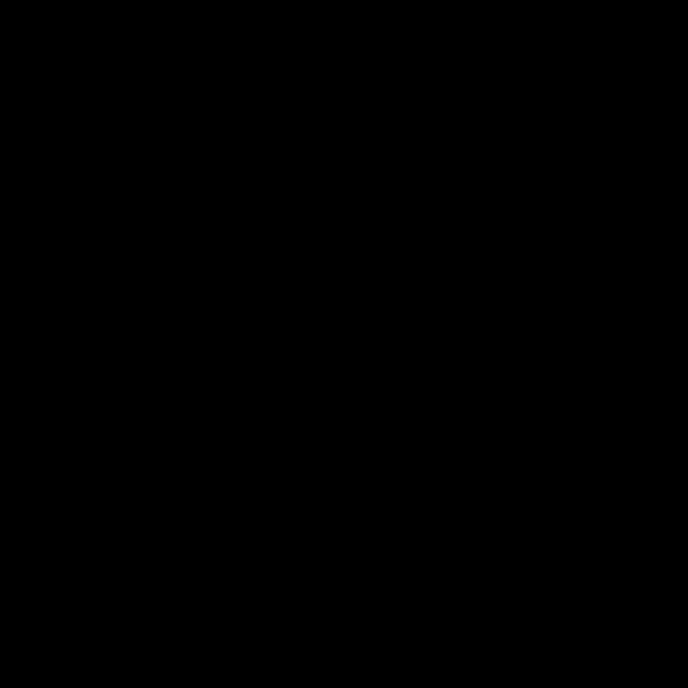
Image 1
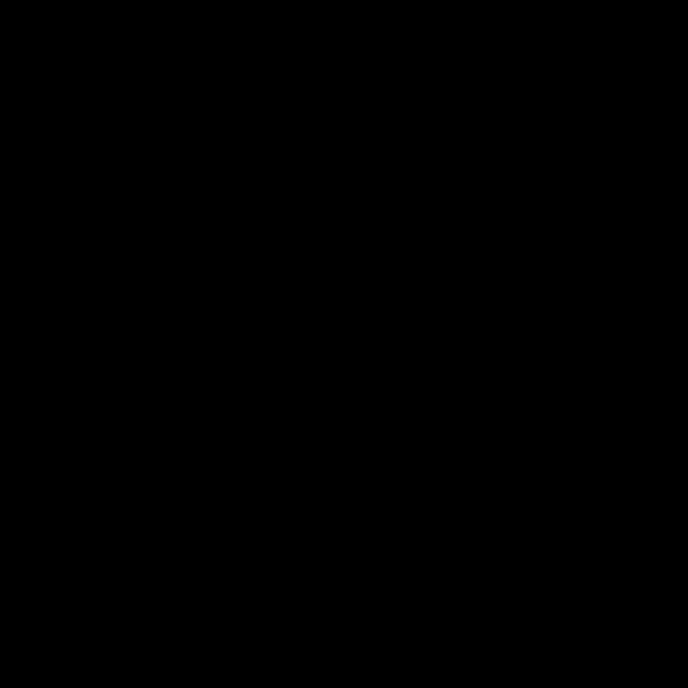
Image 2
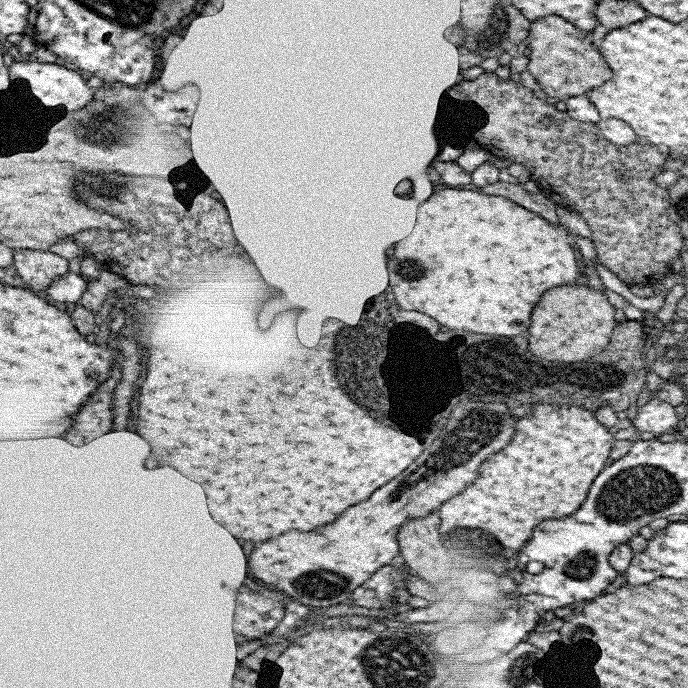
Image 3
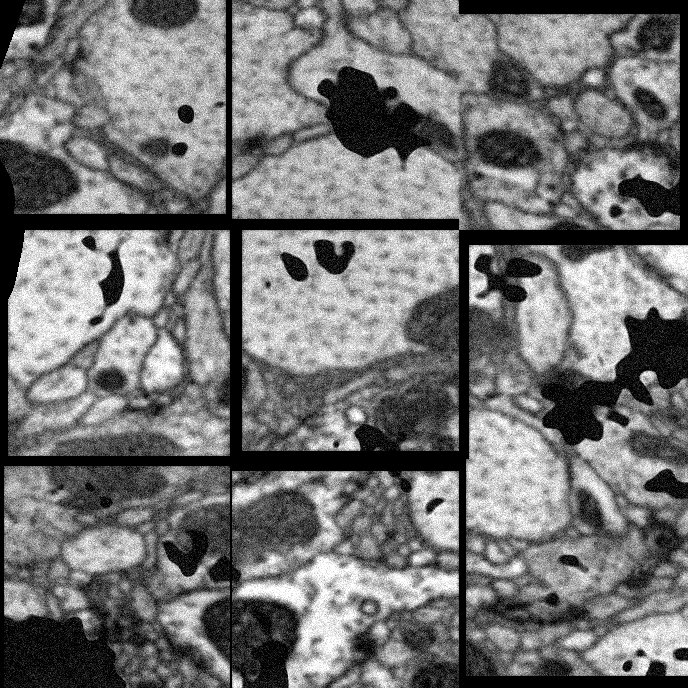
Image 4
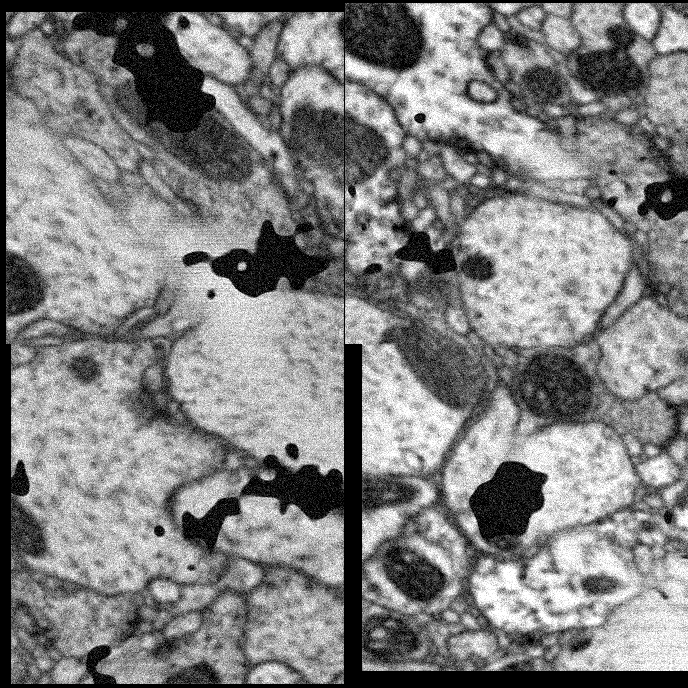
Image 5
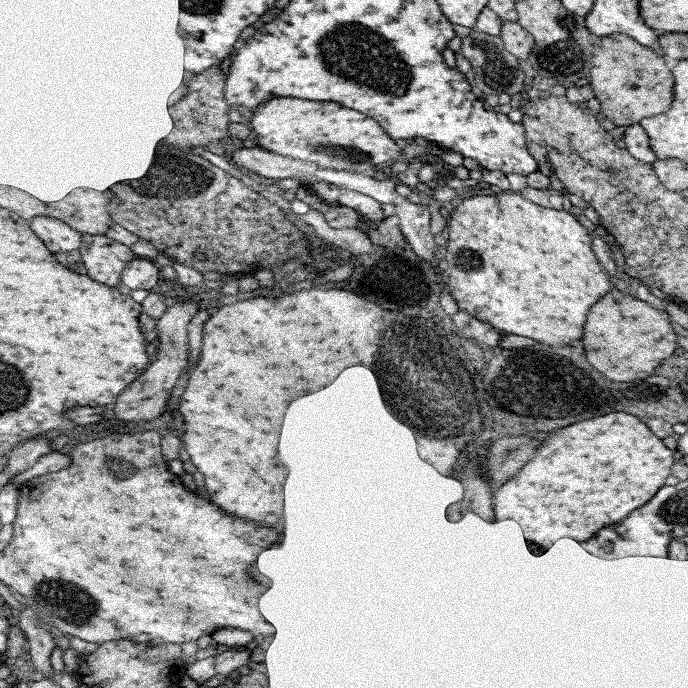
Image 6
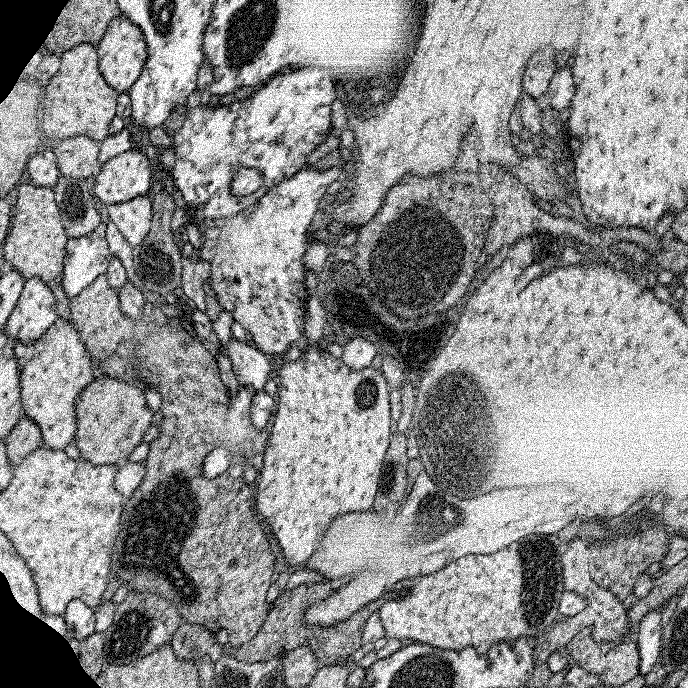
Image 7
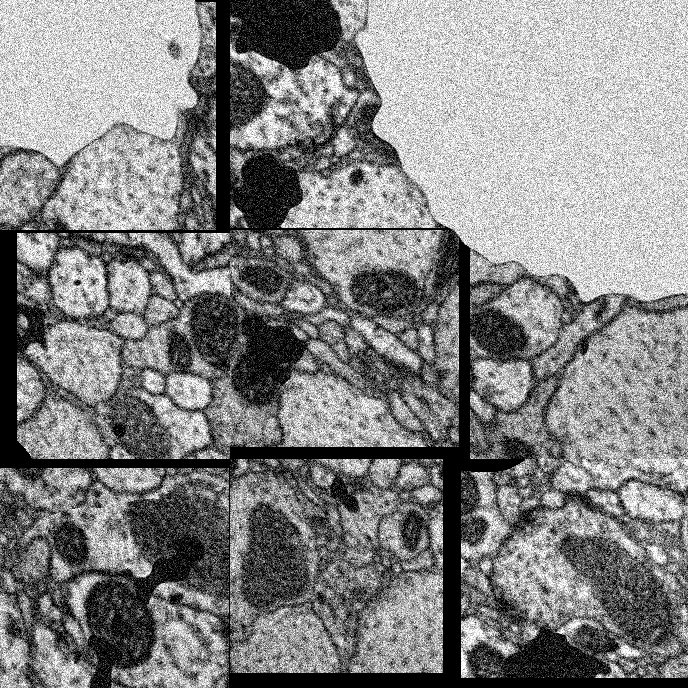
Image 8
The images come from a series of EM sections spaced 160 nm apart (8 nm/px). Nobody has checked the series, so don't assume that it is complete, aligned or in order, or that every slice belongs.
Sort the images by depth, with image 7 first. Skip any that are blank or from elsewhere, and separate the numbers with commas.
7, 3, 6, 5, 4, 8

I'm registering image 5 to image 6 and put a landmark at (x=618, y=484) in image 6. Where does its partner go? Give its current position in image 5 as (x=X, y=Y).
(x=592, y=498)

